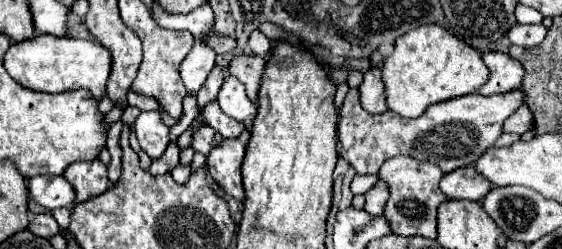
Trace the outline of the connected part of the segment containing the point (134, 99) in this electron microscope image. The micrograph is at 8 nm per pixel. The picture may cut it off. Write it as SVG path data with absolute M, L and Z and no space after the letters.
M128 90L126 100L128 100L130 106L140 108L142 112L144 112L144 110L158 110L158 102L156 102L156 100L152 100L152 98L148 98L148 96L136 96L136 92L132 92L132 90Z

